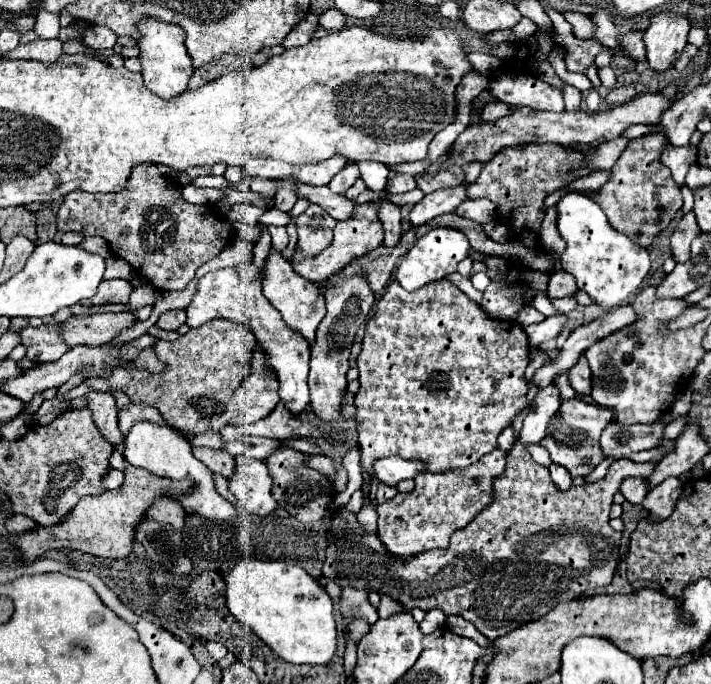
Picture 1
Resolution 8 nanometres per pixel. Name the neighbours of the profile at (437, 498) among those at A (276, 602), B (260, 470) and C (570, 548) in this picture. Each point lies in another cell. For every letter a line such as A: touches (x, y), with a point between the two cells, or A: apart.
A: apart
B: apart
C: touches (453, 533)

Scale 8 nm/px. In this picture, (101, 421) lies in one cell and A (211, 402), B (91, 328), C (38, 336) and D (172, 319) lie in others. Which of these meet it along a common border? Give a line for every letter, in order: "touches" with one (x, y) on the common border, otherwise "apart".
A: touches (97, 391)
B: apart
C: apart
D: apart

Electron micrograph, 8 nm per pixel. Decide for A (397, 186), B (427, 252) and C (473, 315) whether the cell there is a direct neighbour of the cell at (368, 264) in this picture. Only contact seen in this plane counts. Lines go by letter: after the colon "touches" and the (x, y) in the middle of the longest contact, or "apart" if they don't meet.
A: apart
B: touches (406, 253)
C: touches (385, 287)

